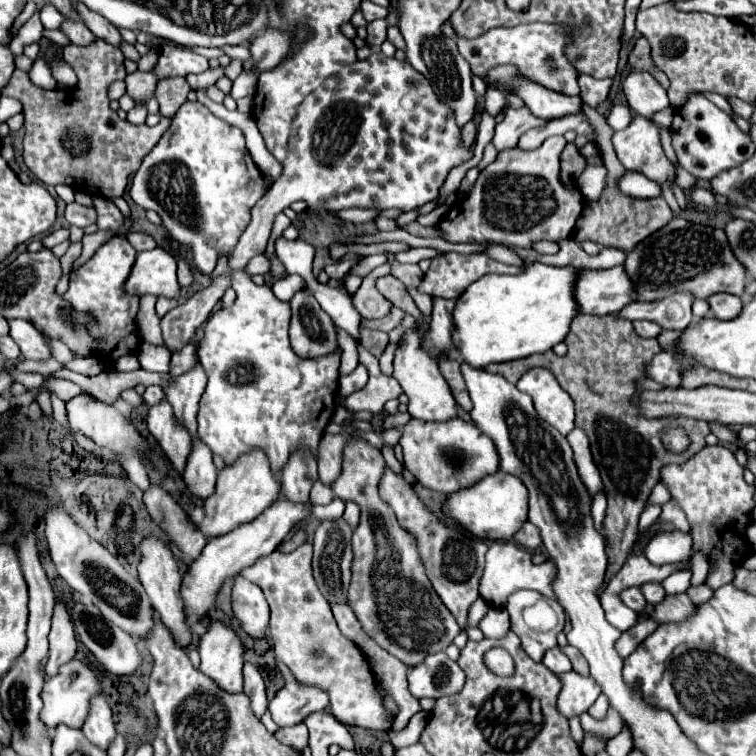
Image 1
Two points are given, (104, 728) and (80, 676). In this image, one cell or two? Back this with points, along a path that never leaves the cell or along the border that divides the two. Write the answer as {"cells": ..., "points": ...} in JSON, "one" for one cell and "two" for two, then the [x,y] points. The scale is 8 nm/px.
{"cells":"two","points":[[81,728],[83,726],[83,723],[86,721],[90,709],[90,698],[94,694],[97,694],[98,692],[102,691]]}

